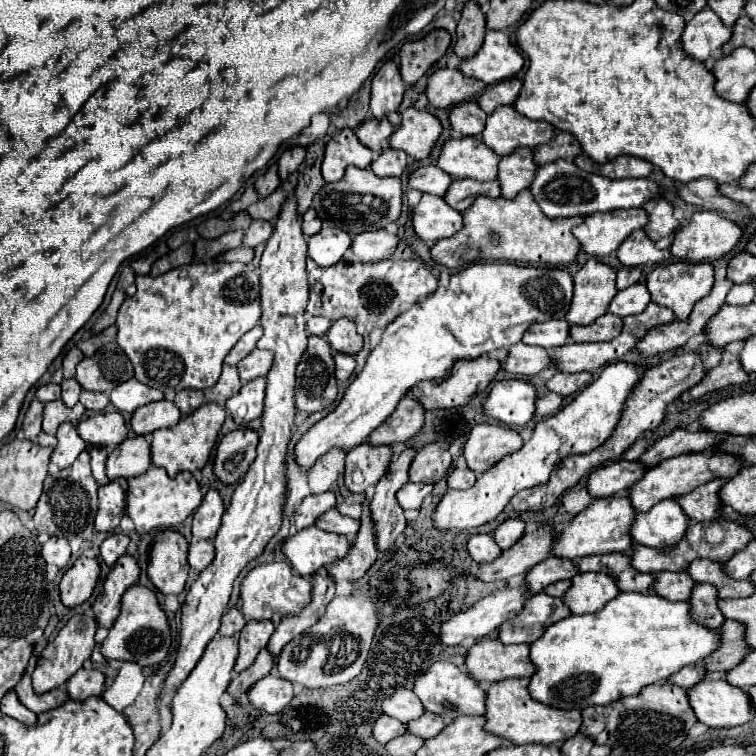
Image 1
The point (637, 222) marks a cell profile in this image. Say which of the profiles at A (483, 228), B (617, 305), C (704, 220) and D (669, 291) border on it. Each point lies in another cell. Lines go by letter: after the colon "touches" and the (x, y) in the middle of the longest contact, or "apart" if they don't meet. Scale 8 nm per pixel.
A: touches (574, 234)
B: apart
C: apart
D: apart

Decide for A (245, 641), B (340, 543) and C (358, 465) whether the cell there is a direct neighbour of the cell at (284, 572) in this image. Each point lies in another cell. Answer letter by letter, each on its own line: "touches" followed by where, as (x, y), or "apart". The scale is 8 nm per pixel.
A: touches (260, 619)
B: touches (295, 569)
C: apart

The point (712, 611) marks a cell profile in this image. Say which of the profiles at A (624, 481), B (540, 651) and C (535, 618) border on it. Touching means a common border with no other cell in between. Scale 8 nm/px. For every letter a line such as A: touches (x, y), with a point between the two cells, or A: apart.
A: apart
B: touches (698, 621)
C: apart

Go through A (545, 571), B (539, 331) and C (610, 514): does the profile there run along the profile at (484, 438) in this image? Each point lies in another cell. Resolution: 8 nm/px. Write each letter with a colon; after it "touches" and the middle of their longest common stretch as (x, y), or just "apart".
A: apart
B: apart
C: apart

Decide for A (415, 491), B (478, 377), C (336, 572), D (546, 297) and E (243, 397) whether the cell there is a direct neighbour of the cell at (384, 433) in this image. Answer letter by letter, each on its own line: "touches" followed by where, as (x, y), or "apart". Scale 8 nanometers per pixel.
A: apart
B: touches (417, 400)
C: apart
D: touches (387, 418)
E: apart

